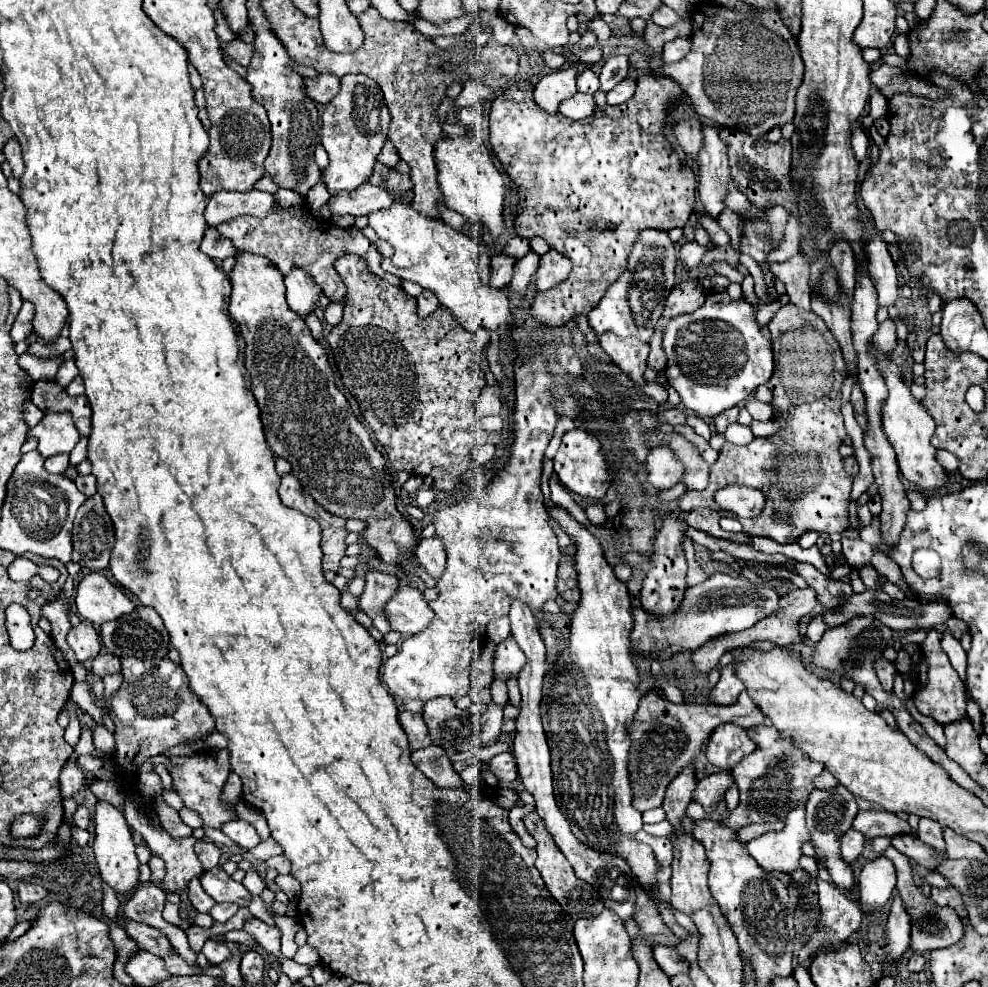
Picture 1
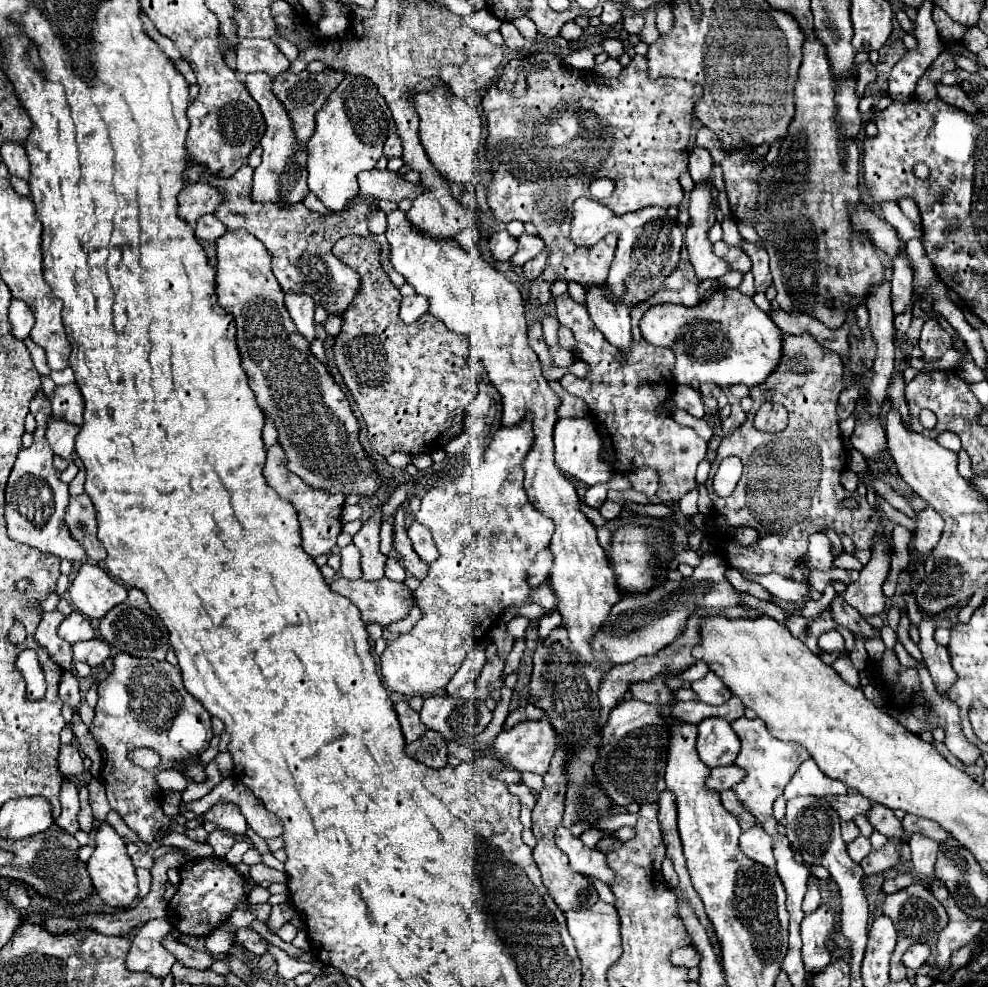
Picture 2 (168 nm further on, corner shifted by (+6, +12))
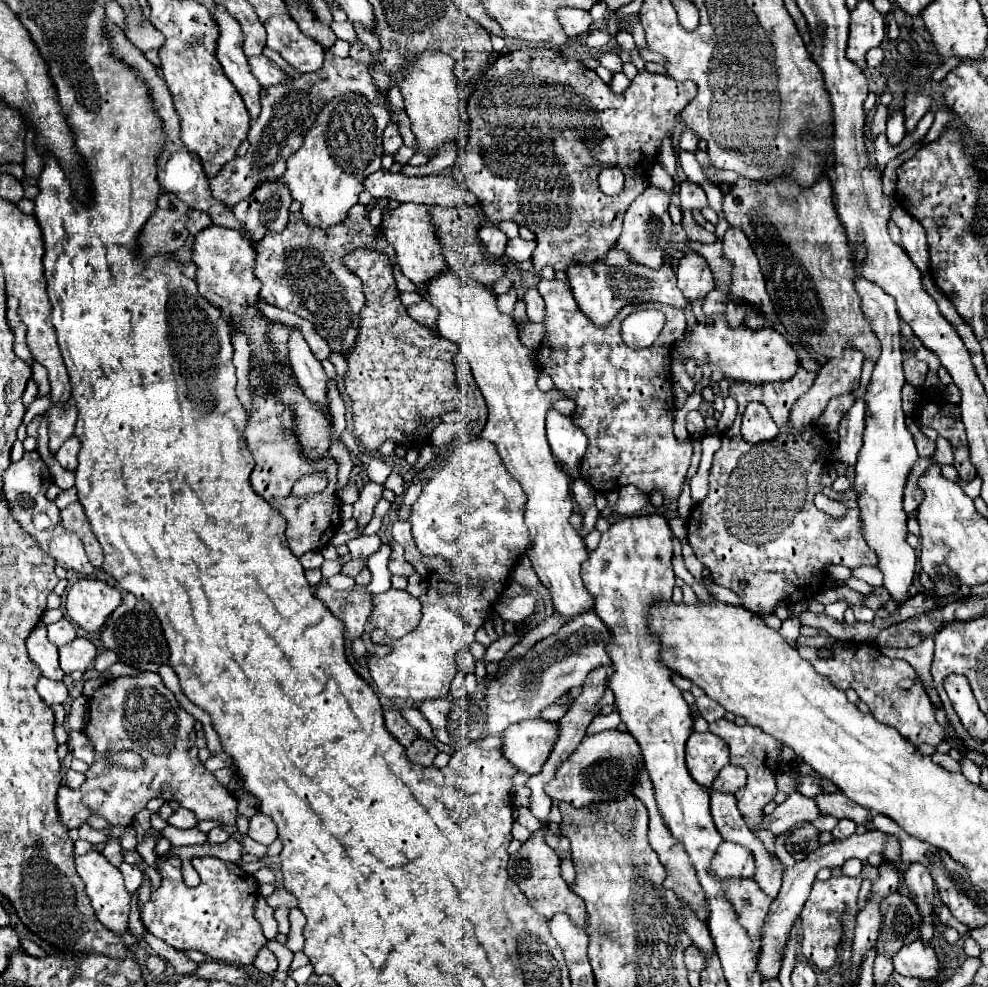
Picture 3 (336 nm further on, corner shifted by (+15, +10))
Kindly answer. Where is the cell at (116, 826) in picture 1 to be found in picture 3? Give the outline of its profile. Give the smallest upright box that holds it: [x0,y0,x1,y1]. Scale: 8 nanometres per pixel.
[76,850,130,934]

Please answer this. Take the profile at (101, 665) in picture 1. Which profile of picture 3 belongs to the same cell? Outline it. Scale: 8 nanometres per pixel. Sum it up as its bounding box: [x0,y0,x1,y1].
[58,638,96,674]

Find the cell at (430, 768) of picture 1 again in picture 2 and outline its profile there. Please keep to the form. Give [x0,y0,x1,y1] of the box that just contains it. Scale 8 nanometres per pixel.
[407,730,447,768]

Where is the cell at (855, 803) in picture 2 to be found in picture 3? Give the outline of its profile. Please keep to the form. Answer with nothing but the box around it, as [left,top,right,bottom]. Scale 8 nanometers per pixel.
[758,792,820,836]

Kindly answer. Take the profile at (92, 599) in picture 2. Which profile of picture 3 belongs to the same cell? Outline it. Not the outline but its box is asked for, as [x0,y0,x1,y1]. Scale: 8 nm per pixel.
[66,578,122,632]

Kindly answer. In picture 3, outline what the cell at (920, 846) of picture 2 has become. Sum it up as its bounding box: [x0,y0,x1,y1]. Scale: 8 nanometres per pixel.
[904,864,934,946]

